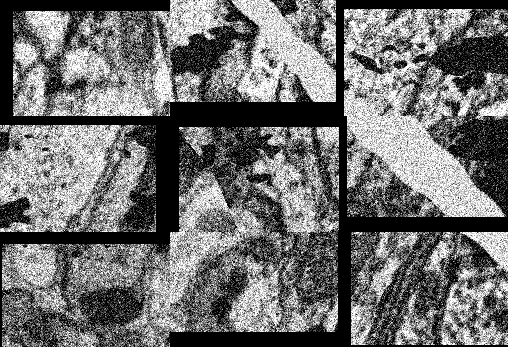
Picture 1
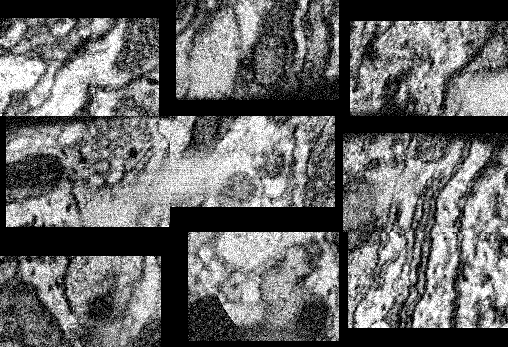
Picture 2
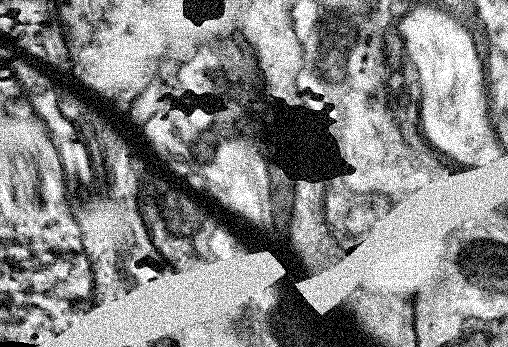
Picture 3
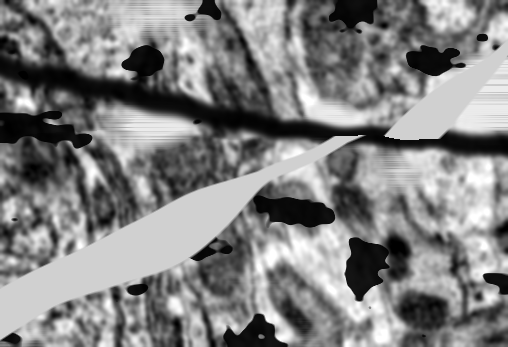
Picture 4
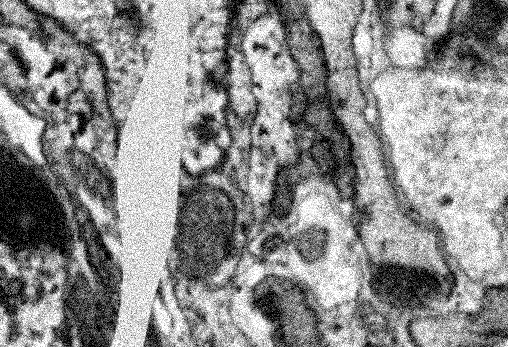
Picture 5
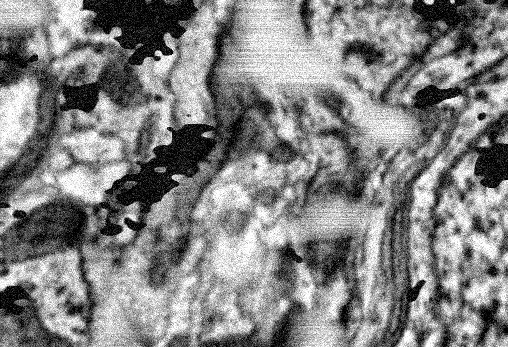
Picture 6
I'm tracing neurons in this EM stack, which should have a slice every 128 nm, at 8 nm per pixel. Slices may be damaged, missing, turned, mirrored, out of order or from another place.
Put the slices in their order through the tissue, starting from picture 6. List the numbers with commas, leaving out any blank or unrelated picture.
6, 2, 3, 4, 1, 5

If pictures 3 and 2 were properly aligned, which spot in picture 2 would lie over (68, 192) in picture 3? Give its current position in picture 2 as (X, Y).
(461, 219)

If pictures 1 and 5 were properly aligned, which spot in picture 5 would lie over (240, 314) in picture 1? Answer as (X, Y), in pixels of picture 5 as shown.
(245, 323)

